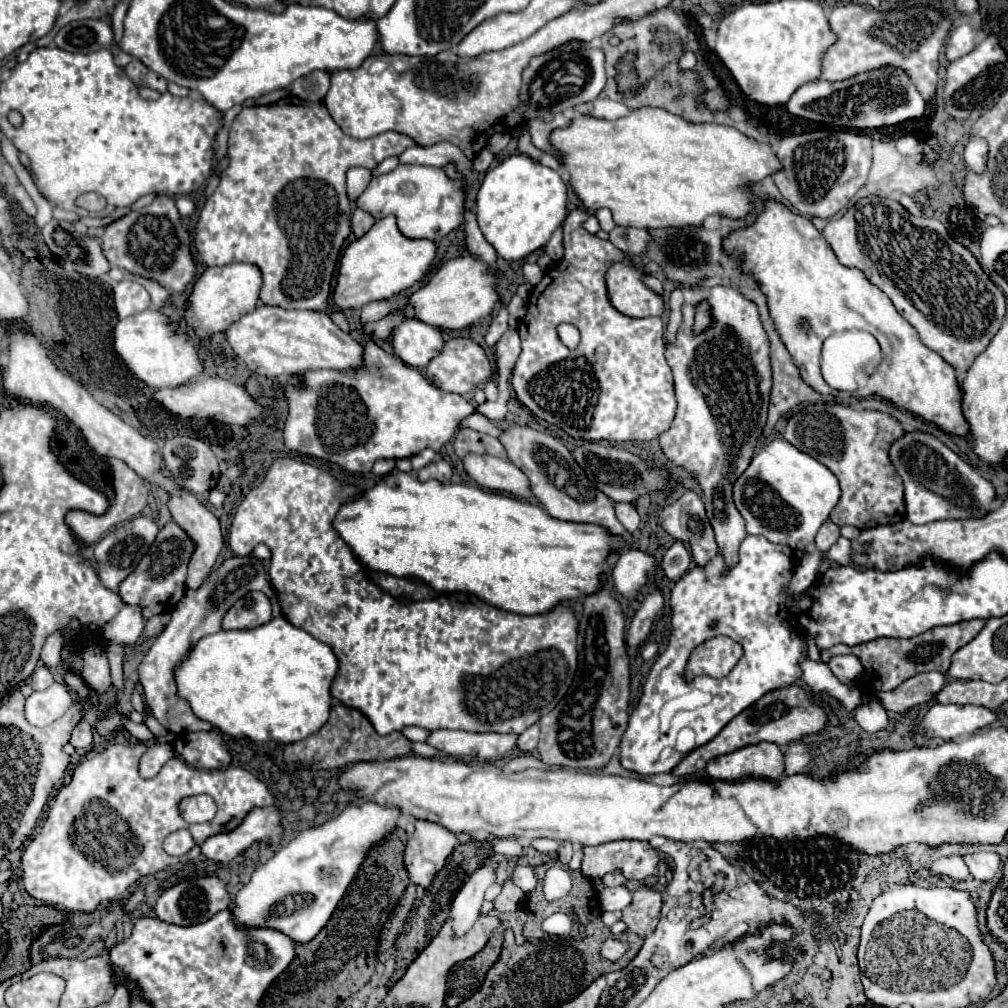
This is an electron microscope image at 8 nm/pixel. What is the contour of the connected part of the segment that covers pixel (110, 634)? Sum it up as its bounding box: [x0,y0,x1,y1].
[100,606,144,646]

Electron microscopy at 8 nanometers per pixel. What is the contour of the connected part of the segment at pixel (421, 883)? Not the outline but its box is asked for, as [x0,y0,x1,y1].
[404,820,458,890]

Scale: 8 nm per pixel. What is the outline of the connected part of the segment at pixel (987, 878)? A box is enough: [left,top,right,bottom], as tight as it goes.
[964,852,1002,882]

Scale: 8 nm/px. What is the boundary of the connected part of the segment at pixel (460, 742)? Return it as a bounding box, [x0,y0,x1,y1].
[426,730,518,760]

